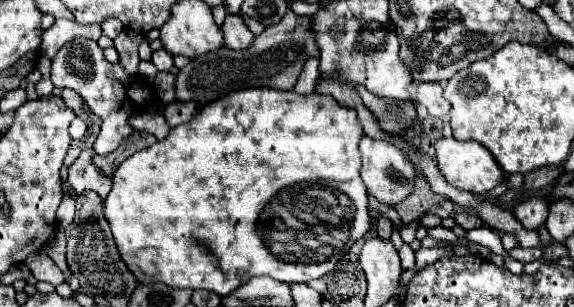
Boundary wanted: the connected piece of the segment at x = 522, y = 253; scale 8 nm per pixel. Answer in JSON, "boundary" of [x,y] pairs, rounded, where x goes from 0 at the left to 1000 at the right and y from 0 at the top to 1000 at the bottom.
{"boundary":[[[892,808],[892,814],[885,814],[885,827],[889,827],[895,847],[909,853],[909,860],[927,853],[927,847],[934,847],[934,840],[946,840],[946,827],[937,808]]]}

